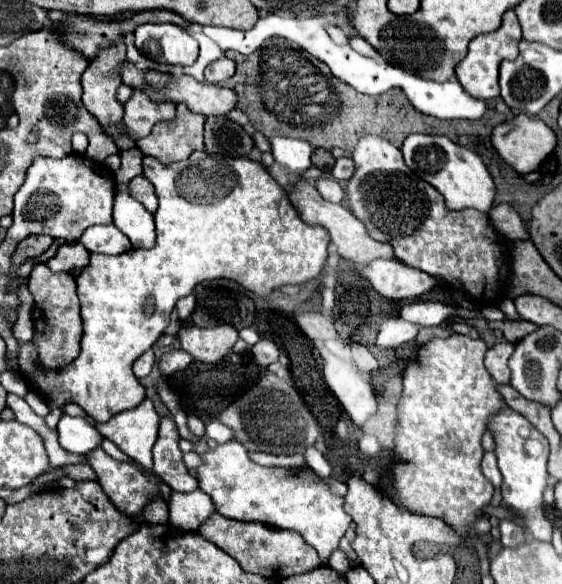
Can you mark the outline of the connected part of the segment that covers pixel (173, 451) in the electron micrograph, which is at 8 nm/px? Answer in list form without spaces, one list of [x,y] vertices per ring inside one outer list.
[[[161,419],[161,437],[153,445],[153,471],[177,493],[191,493],[197,489],[197,481],[187,473],[183,465],[183,453],[179,449],[179,433],[171,419]]]

